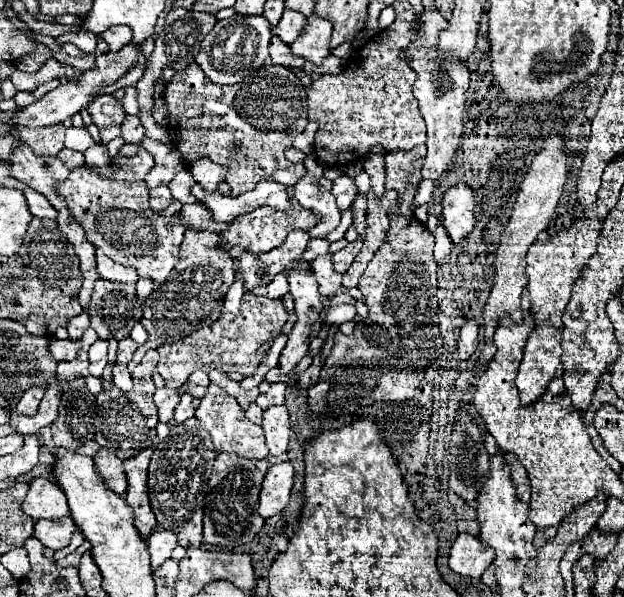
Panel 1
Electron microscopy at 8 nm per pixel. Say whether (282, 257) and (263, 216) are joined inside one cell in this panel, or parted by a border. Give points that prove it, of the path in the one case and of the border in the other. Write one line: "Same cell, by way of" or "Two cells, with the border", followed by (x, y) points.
Two cells, with the border (239, 275), (240, 257), (245, 252), (250, 252), (251, 256), (258, 258), (264, 253), (283, 245), (286, 237), (292, 231), (309, 230)

